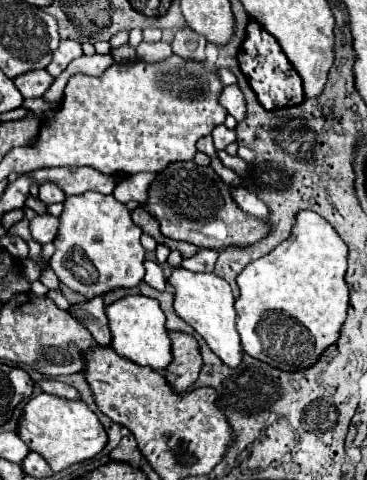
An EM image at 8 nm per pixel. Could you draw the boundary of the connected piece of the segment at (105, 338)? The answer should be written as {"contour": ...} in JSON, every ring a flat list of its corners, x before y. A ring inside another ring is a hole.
{"contour":[[94,298,94,302,72,306,70,314,92,332,94,340,100,346,110,346,110,328,108,328,108,316,102,298]]}

